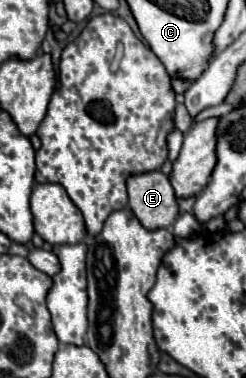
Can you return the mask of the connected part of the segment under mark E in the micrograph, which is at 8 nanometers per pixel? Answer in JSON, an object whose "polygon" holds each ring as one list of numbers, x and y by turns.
{"polygon":[[147,171,127,179,129,207,147,229,171,227,177,217,177,199,169,177,161,171]]}

